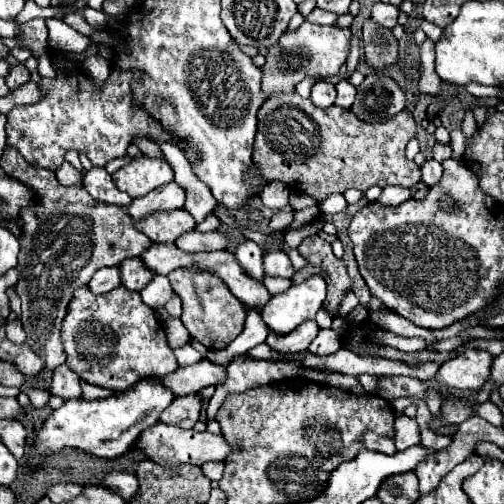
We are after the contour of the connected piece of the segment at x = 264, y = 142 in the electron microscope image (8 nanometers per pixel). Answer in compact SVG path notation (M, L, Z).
M298 92L274 94L258 112L258 134L254 142L254 164L262 168L266 182L280 180L288 188L300 188L316 202L334 192L356 188L366 192L370 186L390 184L412 188L420 182L420 166L404 156L406 142L416 134L416 122L408 110L398 116L370 124L358 120L340 106L318 108Z

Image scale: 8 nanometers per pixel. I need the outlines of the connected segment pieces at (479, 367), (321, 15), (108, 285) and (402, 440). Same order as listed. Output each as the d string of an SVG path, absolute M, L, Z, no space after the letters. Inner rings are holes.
M468 348L464 354L448 360L436 374L436 380L460 388L460 390L478 390L484 386L486 378L490 376L492 356L486 350Z
M314 8L312 14L308 16L308 20L316 22L316 24L334 24L336 18L338 18L338 14L328 12L328 10L320 10L320 8Z
M100 268L92 276L92 280L88 282L88 288L94 294L106 294L106 292L110 292L116 286L120 286L120 272L118 272L118 268Z
M404 414L396 416L396 450L402 452L414 444L420 444L420 428L418 428L418 422L414 418L408 418Z

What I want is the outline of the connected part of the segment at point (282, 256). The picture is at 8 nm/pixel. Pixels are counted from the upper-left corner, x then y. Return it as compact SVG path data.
M270 252L264 256L264 268L266 268L266 274L270 276L280 276L280 278L292 278L294 274L294 268L292 268L292 262L290 258L286 256L286 252Z

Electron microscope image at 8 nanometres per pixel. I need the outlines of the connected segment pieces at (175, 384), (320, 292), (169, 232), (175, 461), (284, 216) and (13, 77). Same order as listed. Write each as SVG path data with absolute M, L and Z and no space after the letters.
M200 360L192 366L178 368L170 376L162 376L158 380L162 380L162 384L166 384L166 388L170 388L174 392L174 396L178 398L178 396L194 394L206 386L216 386L216 384L224 382L226 370L222 366L212 364L210 360Z
M314 276L298 286L290 286L286 292L272 296L262 308L262 318L268 328L276 334L288 334L298 324L314 320L316 312L324 302L326 282L320 276Z
M184 208L170 212L154 212L138 224L134 222L134 228L146 234L152 242L174 242L178 236L194 228L194 218Z
M164 422L154 424L154 428L148 428L146 432L142 432L142 436L138 436L136 444L134 444L140 452L146 454L148 460L154 460L156 464L162 464L166 468L170 466L180 466L180 464L192 464L192 466L202 466L208 460L216 460L222 462L228 458L228 454L232 452L232 448L228 446L228 442L224 440L224 436L216 436L210 432L194 432L194 430L182 430Z
M278 212L278 214L274 214L274 218L272 218L272 222L270 222L270 230L282 230L284 226L288 226L290 222L294 220L294 212Z
M18 64L18 66L14 66L12 72L8 74L6 84L8 84L10 90L16 90L16 88L20 88L22 84L26 84L28 80L30 80L30 72L28 72L28 68L26 68L24 64Z

